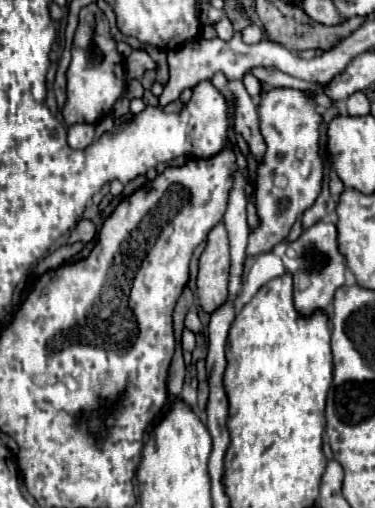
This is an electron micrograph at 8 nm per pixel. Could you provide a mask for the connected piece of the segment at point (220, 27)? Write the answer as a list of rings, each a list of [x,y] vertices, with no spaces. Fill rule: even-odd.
[[[223,18],[221,22],[215,24],[215,30],[217,30],[217,36],[221,36],[221,40],[231,40],[233,38],[233,24],[229,22],[229,18]]]

